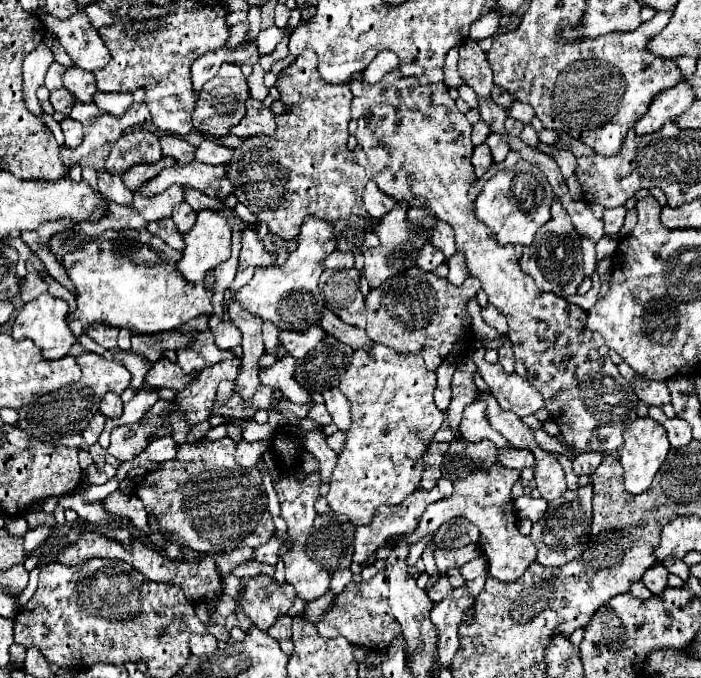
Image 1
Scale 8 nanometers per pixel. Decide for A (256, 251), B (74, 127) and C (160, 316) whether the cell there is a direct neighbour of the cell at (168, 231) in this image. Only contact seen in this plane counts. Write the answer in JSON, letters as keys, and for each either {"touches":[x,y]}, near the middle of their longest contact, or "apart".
{"A":"apart","B":"apart","C":{"touches":[162,240]}}

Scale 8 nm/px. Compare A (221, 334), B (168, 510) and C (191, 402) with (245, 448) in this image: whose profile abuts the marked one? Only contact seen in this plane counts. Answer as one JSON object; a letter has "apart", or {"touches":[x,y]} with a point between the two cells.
{"A":"apart","B":{"touches":[240,464]},"C":"apart"}

